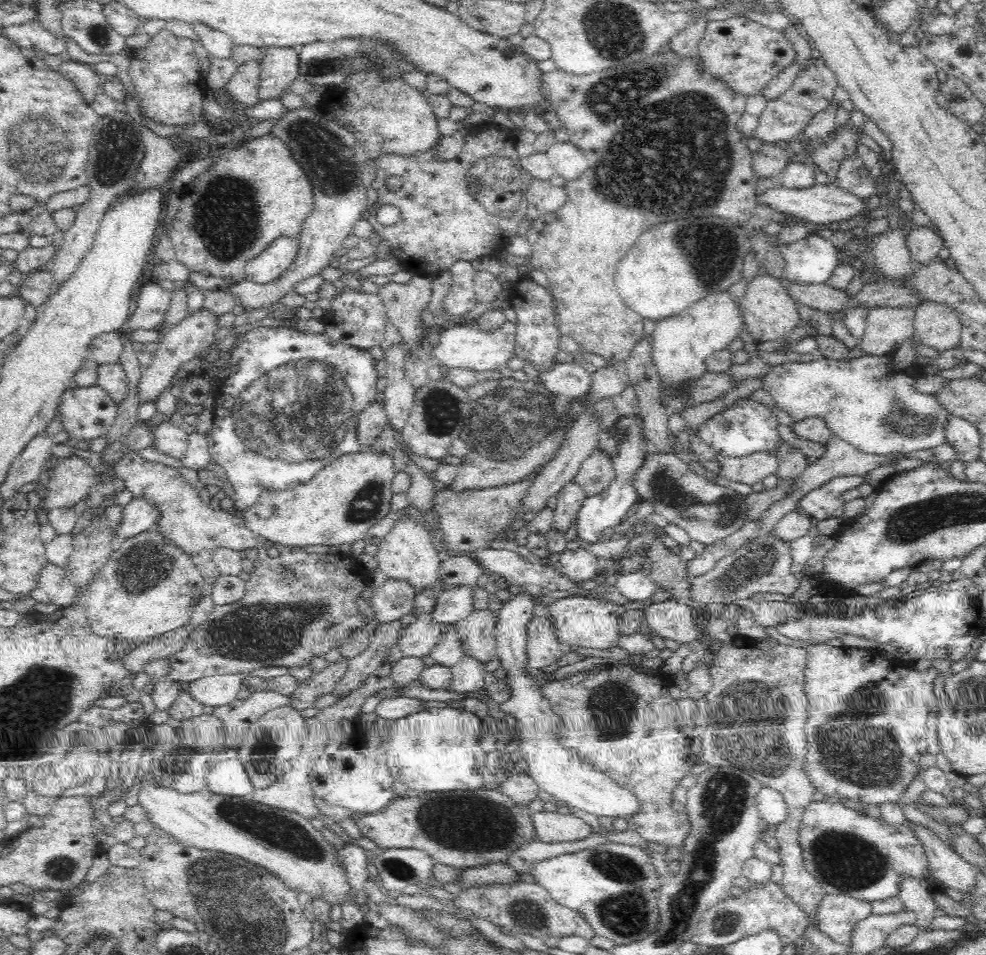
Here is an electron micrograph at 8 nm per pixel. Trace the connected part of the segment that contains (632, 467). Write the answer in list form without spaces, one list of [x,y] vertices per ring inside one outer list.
[[[631,414],[619,417],[618,422],[610,430],[606,429],[604,431],[606,436],[597,444],[597,449],[601,450],[612,464],[615,477],[601,493],[587,497],[577,512],[577,534],[590,544],[593,544],[597,539],[601,530],[606,530],[606,528],[614,526],[616,523],[621,523],[630,506],[640,500],[638,491],[634,487],[634,476],[644,466],[651,446],[646,435],[644,435],[643,419],[641,417]]]

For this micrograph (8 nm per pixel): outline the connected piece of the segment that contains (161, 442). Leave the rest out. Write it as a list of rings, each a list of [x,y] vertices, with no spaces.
[[[169,421],[160,422],[153,428],[153,444],[158,452],[182,460],[186,450],[188,450],[189,434],[186,433],[184,426],[175,426]]]

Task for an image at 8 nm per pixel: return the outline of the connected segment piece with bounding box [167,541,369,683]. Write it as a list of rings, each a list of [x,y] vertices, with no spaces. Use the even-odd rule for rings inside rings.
[[[267,541],[262,547],[258,548],[259,553],[253,560],[252,573],[249,574],[250,578],[245,582],[246,589],[244,596],[233,604],[216,606],[215,612],[210,614],[208,620],[203,624],[200,624],[200,626],[190,634],[190,637],[185,643],[185,647],[178,653],[174,653],[167,658],[170,666],[170,672],[168,672],[167,675],[168,679],[176,682],[184,681],[194,683],[199,679],[206,679],[213,675],[225,676],[226,674],[251,674],[258,668],[268,668],[269,666],[287,666],[287,668],[292,668],[294,666],[308,664],[314,657],[324,655],[333,648],[338,648],[340,650],[341,646],[346,641],[347,636],[353,630],[366,627],[366,624],[363,622],[364,617],[360,616],[354,598],[360,595],[362,590],[364,590],[364,586],[368,584],[369,575],[366,574],[364,567],[358,560],[354,560],[348,554],[343,554],[342,552],[336,554],[333,551],[326,554],[306,553],[305,551],[302,551],[302,549],[299,549],[299,547],[284,546],[280,543],[274,545],[280,550],[280,555],[277,558],[271,558],[268,556],[267,552],[268,547],[270,547],[270,542]]]

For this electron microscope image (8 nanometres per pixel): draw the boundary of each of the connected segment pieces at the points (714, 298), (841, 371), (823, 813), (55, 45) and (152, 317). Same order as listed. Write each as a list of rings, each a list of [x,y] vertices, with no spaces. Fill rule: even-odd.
[[[729,289],[711,292],[693,302],[682,313],[656,322],[655,330],[650,336],[653,338],[652,359],[662,381],[660,399],[668,412],[682,412],[686,409],[681,392],[677,392],[673,386],[680,380],[699,377],[705,371],[702,362],[713,352],[725,350],[734,338],[740,337],[742,324],[738,301]]]
[[[912,333],[900,346],[900,350],[890,351],[886,355],[860,355],[848,360],[819,357],[812,362],[799,362],[795,357],[790,357],[782,365],[773,365],[773,369],[762,378],[763,388],[795,422],[818,418],[824,421],[831,436],[847,442],[864,454],[904,456],[942,446],[947,442],[946,428],[952,415],[940,404],[936,395],[922,393],[914,387],[916,380],[922,380],[926,374],[927,360],[918,353],[918,348],[922,348],[924,343]]]
[[[812,800],[802,813],[798,829],[803,868],[817,880],[827,894],[848,895],[868,900],[870,903],[886,900],[898,895],[899,878],[904,873],[922,879],[925,868],[928,867],[921,842],[909,828],[911,824],[912,822],[907,821],[900,828],[894,828],[884,819],[876,821],[867,815],[860,816],[846,801]]]
[[[37,17],[22,22],[21,25],[10,25],[3,29],[4,36],[8,37],[16,46],[30,50],[42,50],[52,56],[67,52],[68,46],[63,37],[58,37],[46,29]]]
[[[157,280],[149,281],[140,286],[136,310],[128,320],[126,331],[150,330],[165,320],[172,291],[163,288]]]

